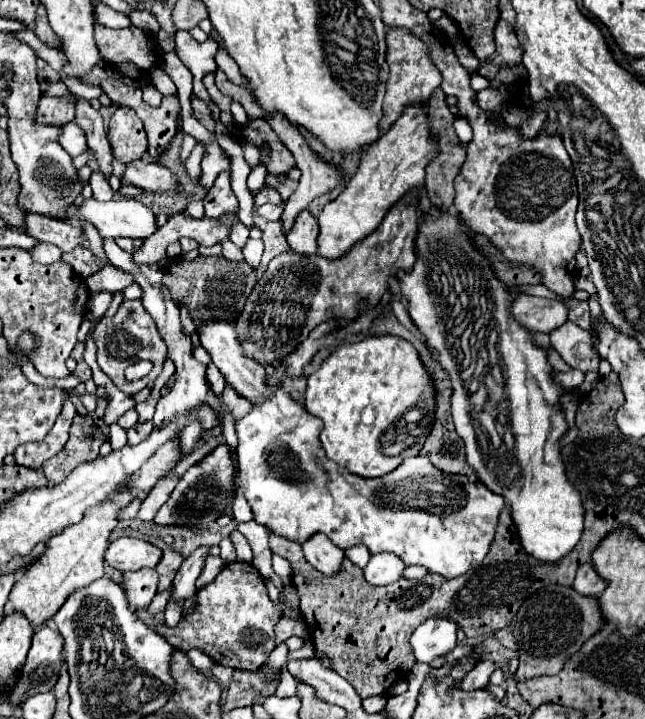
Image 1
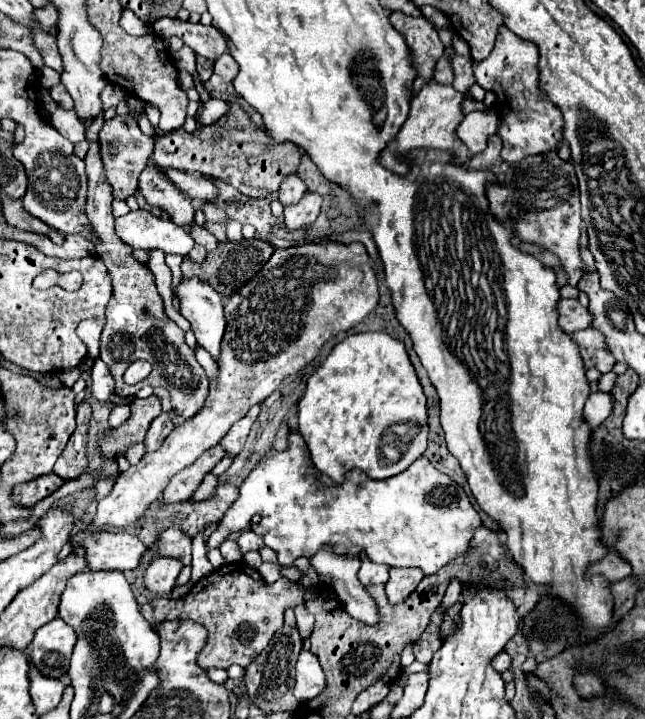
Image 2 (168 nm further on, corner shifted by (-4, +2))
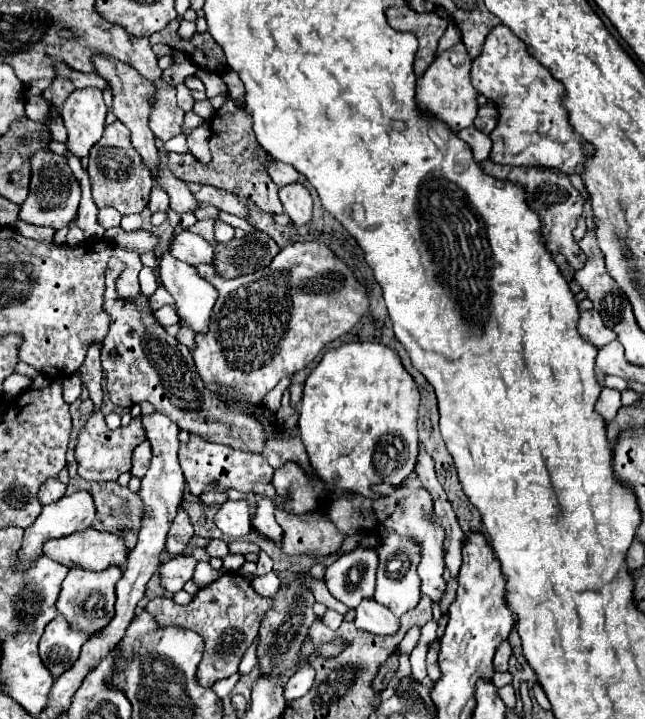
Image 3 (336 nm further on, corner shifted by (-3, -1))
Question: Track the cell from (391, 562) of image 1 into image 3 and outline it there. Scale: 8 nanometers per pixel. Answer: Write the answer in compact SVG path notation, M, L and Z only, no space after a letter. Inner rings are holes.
M356 547L344 553L326 569L324 583L334 599L344 605L358 605L362 599L374 597L378 553L376 549Z

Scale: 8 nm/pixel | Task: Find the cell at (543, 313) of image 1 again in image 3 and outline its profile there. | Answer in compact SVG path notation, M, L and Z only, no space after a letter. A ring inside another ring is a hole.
M594 309L580 313L578 331L582 331L582 333L584 333L584 337L586 337L588 341L592 341L598 349L600 349L600 347L604 347L606 343L610 343L610 341L614 341L614 339L616 339L614 331L612 331L610 327L606 327L606 325L604 325L602 317L600 317L600 315L598 315L598 311L594 311Z

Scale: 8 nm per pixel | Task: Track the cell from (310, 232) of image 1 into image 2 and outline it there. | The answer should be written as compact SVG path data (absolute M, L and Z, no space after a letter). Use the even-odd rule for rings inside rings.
M307 192L299 204L287 206L285 210L285 226L287 230L299 230L309 228L321 210L321 196L315 192Z

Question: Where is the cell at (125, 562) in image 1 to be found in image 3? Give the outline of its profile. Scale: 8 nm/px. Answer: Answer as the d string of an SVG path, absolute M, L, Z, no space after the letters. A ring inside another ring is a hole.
M86 529L74 535L46 541L44 555L66 567L82 567L90 571L106 569L106 565L126 565L126 545L118 535Z

